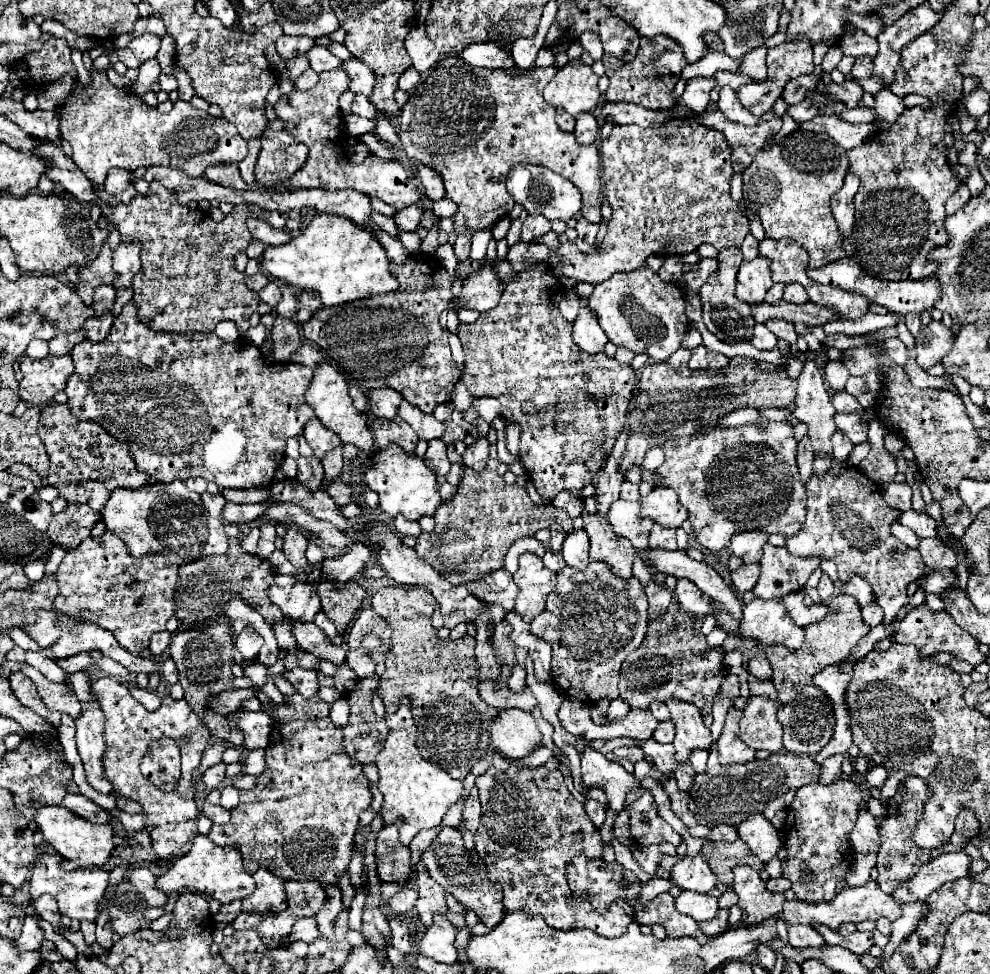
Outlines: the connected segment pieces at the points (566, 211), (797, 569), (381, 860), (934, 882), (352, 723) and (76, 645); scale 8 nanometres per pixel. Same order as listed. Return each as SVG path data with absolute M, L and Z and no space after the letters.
M536 164L516 166L510 172L506 186L508 186L508 192L512 194L512 198L520 206L524 206L524 210L528 214L542 214L548 220L568 222L576 212L580 212L580 206L582 206L582 194L578 192L578 188L570 180L564 180L562 176L558 176L556 172L552 172L544 166L536 166Z
M764 544L764 556L760 560L760 580L758 584L754 586L754 594L758 598L782 598L790 592L796 592L796 590L802 590L806 580L810 578L810 574L820 566L820 558L816 556L810 556L810 558L796 558L796 556L790 556L786 548L778 548L778 546L772 546L772 544Z
M402 820L396 824L388 824L380 830L376 838L376 870L382 882L404 882L410 872L410 848L402 846L398 840L398 828Z
M966 850L940 854L938 858L930 860L920 872L904 884L904 888L898 888L892 896L896 896L898 904L908 904L916 900L924 900L930 892L940 888L944 882L964 878L970 872L972 858L966 854Z
M374 674L372 678L364 678L356 682L356 688L346 694L346 700L350 704L350 718L348 724L342 728L344 736L344 750L350 758L358 760L360 764L374 764L376 756L384 748L384 740L388 738L388 726L384 718L378 718L372 710L372 690L378 686L378 676Z
M38 610L38 612L36 612L36 622L32 622L32 624L20 624L20 630L26 632L42 650L52 652L58 660L70 658L70 656L80 654L80 652L98 650L98 652L102 652L104 656L108 656L108 658L120 662L122 666L126 666L130 672L136 672L136 674L138 674L138 672L144 672L144 674L150 674L150 672L156 672L156 670L158 670L158 666L156 666L154 660L142 658L142 656L138 656L138 654L128 652L126 648L120 648L120 644L116 642L116 638L114 638L108 630L104 630L104 628L92 624L92 622L86 622L86 620L74 620L74 618L70 618L70 616L66 616L66 614L60 614L60 612L56 612L56 610L52 610L52 612L50 612L50 610Z

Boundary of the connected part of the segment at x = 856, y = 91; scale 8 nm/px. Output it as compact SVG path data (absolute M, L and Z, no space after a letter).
M848 78L844 80L842 84L828 84L826 86L826 92L830 96L830 100L840 100L844 102L848 108L856 108L858 102L862 100L862 94L864 94L864 88L860 84L860 80L856 78Z

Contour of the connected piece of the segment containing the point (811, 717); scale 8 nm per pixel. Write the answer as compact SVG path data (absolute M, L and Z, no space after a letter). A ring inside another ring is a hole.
M808 684L808 686L804 686L804 690L800 692L800 696L794 702L790 702L778 710L778 722L784 728L784 748L788 752L806 754L806 756L818 754L828 744L828 740L832 738L832 732L834 732L832 700L818 686Z

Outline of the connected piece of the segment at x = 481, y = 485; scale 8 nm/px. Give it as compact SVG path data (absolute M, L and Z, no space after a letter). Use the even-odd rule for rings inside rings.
M464 468L464 476L452 500L444 502L434 512L436 526L432 532L422 532L414 546L420 560L432 564L432 568L444 576L452 586L480 580L494 570L502 568L508 548L524 536L534 536L538 530L548 528L552 522L560 522L566 532L572 532L572 520L564 510L552 504L536 506L524 488L508 486L496 470L472 470Z

